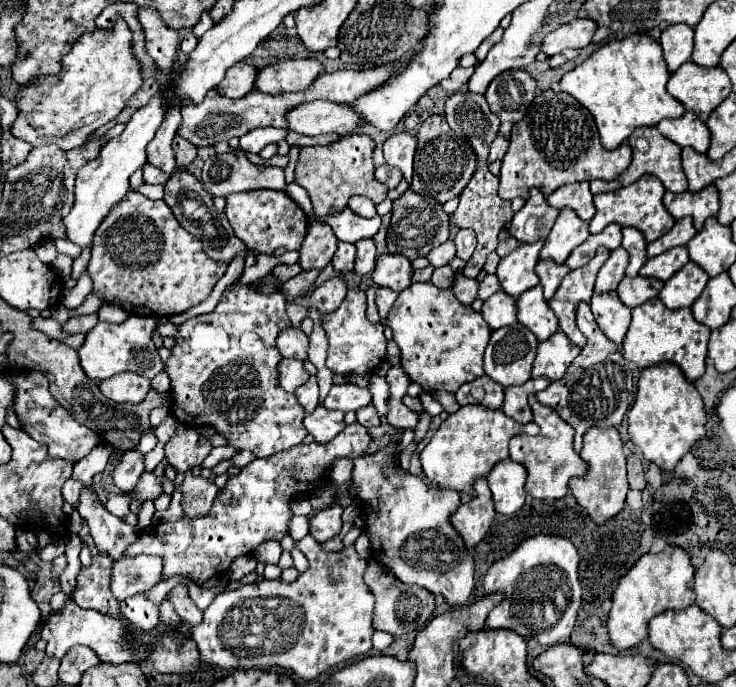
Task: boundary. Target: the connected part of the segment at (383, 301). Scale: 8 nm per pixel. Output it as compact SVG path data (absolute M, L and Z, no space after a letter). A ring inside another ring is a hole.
M376 288L376 306L378 306L378 312L380 312L380 318L384 320L396 300L396 292L388 292L388 288Z

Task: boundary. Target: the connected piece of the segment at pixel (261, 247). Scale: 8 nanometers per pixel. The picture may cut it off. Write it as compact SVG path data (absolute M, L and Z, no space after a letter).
M250 190L242 194L228 194L224 212L230 226L234 228L234 234L258 254L274 254L274 250L280 246L286 250L298 250L308 230L308 220L302 208L280 190Z

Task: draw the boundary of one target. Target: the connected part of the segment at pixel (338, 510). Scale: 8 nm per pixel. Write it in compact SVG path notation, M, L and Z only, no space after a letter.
M334 504L326 510L320 510L312 520L310 520L310 536L316 538L318 542L326 542L340 534L342 530L342 506Z

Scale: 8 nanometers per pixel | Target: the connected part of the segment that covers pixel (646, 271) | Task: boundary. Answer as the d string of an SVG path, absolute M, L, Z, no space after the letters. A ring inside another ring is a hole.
M684 246L672 248L656 258L650 258L642 268L640 268L640 276L648 276L648 278L658 278L658 280L668 280L672 274L676 274L686 262L688 262L688 250Z

